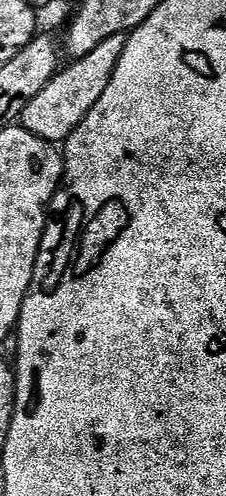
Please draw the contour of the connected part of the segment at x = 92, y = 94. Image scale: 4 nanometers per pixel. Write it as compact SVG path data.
M113 34L113 38L105 38L97 50L72 59L68 68L60 67L45 88L25 106L21 127L37 138L48 140L56 146L62 145L73 134L73 130L81 126L85 114L97 106L97 98L105 94L105 86L109 86L109 78L113 78L113 70L117 70L117 62L121 62L126 45L126 35Z

